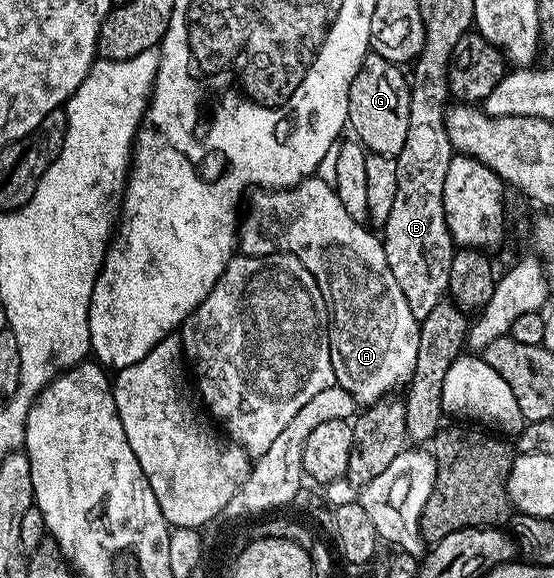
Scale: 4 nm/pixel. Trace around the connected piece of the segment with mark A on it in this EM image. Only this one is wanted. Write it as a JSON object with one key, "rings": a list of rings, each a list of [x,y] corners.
{"rings":[[[311,177],[289,189],[255,190],[245,204],[244,214],[238,224],[238,247],[243,255],[290,252],[320,276],[330,302],[330,347],[334,381],[358,404],[373,404],[379,399],[393,396],[397,387],[402,389],[407,386],[416,368],[420,320],[412,313],[400,285],[396,283],[396,277],[392,277],[381,238],[369,226],[356,222],[349,215],[331,184]]]}

